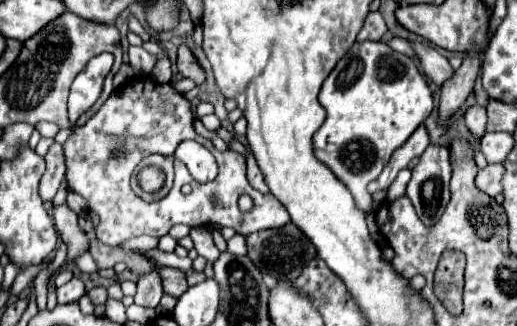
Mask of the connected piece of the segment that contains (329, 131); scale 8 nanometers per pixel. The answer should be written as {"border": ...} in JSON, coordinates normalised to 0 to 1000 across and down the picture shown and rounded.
{"border":[[[685,129],[685,141],[669,160],[669,172],[650,196],[638,233],[627,245],[627,264],[615,294],[619,319],[631,331],[634,356],[627,380],[611,399],[603,423],[607,479],[631,503],[646,540],[681,589],[692,644],[712,656],[720,632],[720,601],[712,595],[708,571],[723,546],[735,540],[739,515],[750,503],[758,466],[774,454],[793,411],[832,356],[836,319],[836,276],[824,258],[820,233],[812,227],[805,190],[774,160],[762,160],[743,129]]]}

